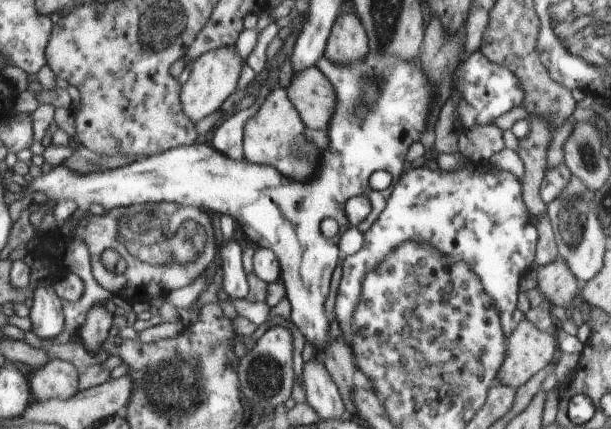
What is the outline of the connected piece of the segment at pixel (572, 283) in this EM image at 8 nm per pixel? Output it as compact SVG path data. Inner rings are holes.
M561 257L554 262L537 268L537 288L543 292L545 299L561 307L566 307L577 297L580 290L579 279L570 272L568 263Z

